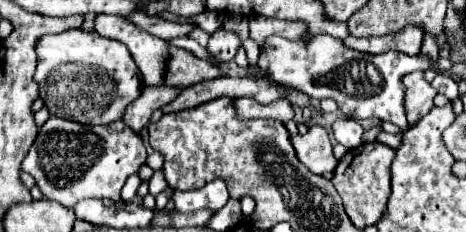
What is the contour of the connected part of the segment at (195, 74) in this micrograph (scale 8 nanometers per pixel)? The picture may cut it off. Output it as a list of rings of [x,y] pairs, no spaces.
[[[173,46],[169,48],[169,54],[171,58],[167,62],[167,74],[165,74],[167,86],[187,88],[197,82],[207,82],[207,80],[225,76],[219,66],[211,66],[205,60],[199,60],[189,50],[181,50]]]

